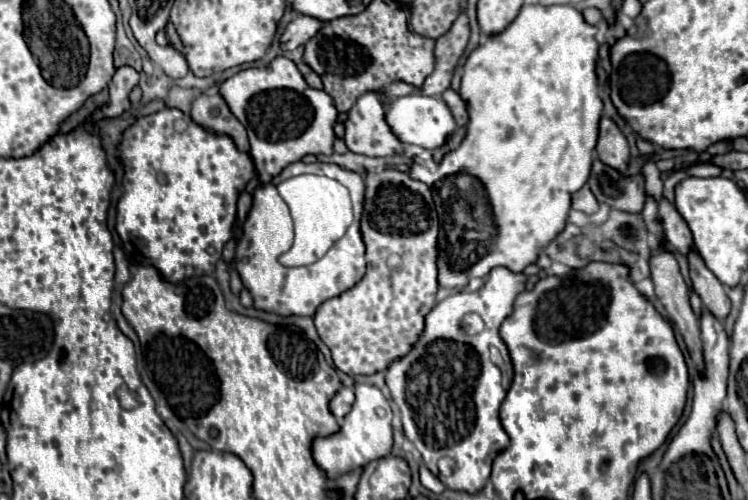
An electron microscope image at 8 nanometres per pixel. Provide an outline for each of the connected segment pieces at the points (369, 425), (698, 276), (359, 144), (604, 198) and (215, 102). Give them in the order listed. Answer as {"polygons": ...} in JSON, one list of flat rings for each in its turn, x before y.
{"polygons":[[[357,383,353,409,343,417,339,431,327,437,315,437,311,443,311,453,313,453,315,465,325,473,325,477,335,479,359,467,365,467,373,459,387,457,391,453,391,447,393,447,391,407,387,399,377,387]],[[689,253,687,259,689,259,689,267,691,267,691,283,693,283,695,293,701,297,701,301,709,313,713,313,717,319,725,319,731,311,731,301,725,293,725,287,705,267,703,259,697,253]],[[365,93,349,111,345,143,349,151,367,157,389,157,405,151,405,143,397,141,389,125,385,125,385,107,377,93]],[[595,159,587,185,599,203,605,203,613,209,621,209,625,213,643,211,645,185,643,185,643,175,639,173,625,177,619,171]],[[199,95,191,105,191,117,193,121,197,121,197,125,209,129,209,133,227,135,235,141,237,149,249,151,245,127,237,121,237,117,233,117,221,95]]]}

